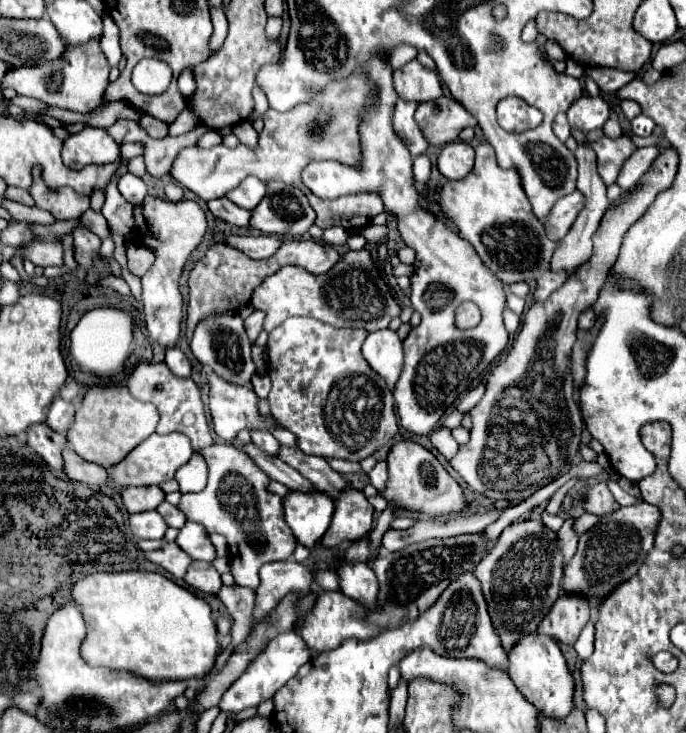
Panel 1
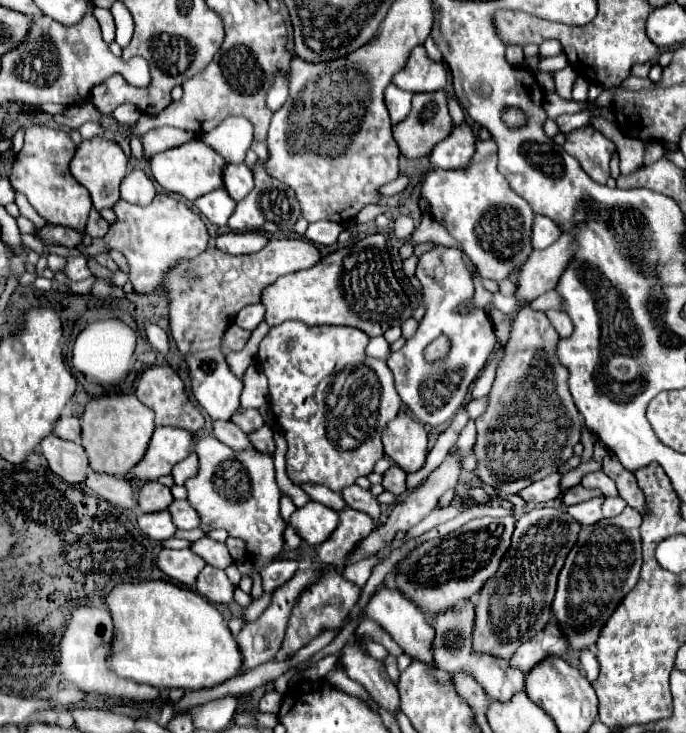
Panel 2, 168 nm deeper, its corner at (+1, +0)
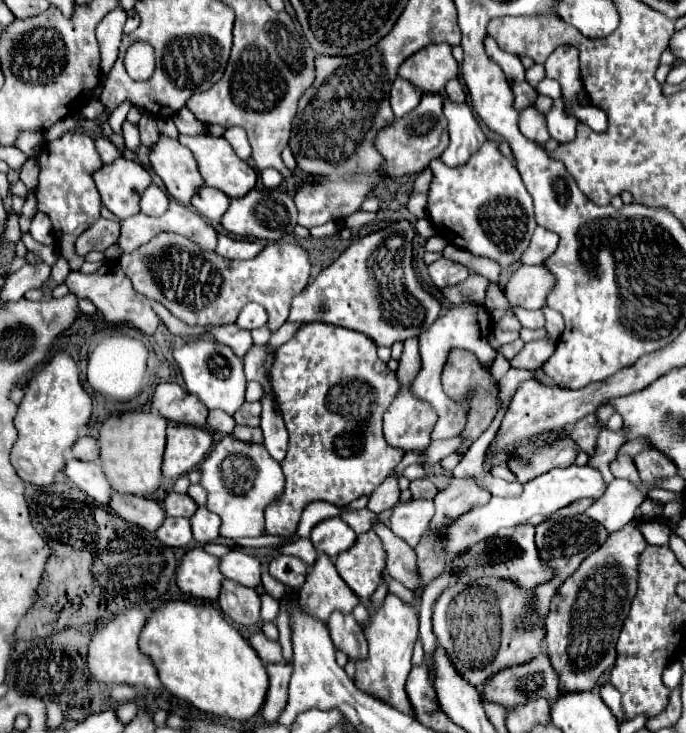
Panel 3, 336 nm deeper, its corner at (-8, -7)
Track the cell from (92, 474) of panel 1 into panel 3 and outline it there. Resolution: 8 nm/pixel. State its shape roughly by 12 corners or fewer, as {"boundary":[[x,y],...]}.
{"boundary":[[115,492],[109,506],[149,532],[165,520],[163,506],[145,496]]}

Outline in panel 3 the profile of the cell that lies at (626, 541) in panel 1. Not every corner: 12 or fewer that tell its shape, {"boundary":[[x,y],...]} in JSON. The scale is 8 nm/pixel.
{"boundary":[[627,524],[557,588],[559,694],[613,666],[647,542]]}

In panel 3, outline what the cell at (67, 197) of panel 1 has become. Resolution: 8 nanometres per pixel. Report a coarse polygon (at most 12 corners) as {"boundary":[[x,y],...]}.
{"boundary":[[67,132],[37,158],[39,212],[59,254],[99,218],[95,140]]}

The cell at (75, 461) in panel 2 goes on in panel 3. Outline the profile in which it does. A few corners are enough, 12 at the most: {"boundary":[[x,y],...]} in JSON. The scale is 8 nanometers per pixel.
{"boundary":[[67,460],[65,474],[93,500],[107,504],[113,488],[101,464]]}

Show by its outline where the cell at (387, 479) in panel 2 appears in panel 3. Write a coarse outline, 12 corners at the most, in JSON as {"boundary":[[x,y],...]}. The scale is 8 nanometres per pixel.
{"boundary":[[429,478],[413,480],[413,498],[433,500],[439,494]]}

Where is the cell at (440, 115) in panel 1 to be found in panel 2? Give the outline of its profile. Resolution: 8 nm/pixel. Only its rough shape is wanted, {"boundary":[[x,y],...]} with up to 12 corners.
{"boundary":[[444,91],[414,95],[394,129],[400,153],[428,155],[452,133]]}

